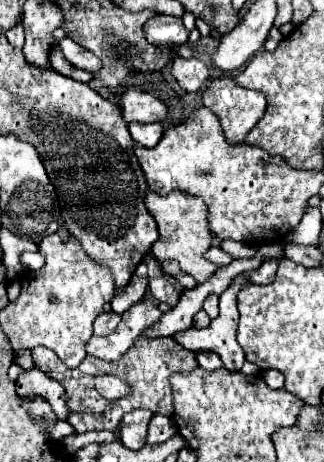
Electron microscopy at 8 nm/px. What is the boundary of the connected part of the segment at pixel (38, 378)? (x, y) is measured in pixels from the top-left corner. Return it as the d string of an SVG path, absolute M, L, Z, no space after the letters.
M36 368L24 370L20 374L20 378L16 380L16 394L26 400L44 398L52 406L52 412L56 414L58 420L68 418L66 394L64 394L62 386L58 386L58 382L54 382L52 378L48 378L44 372L40 372Z

